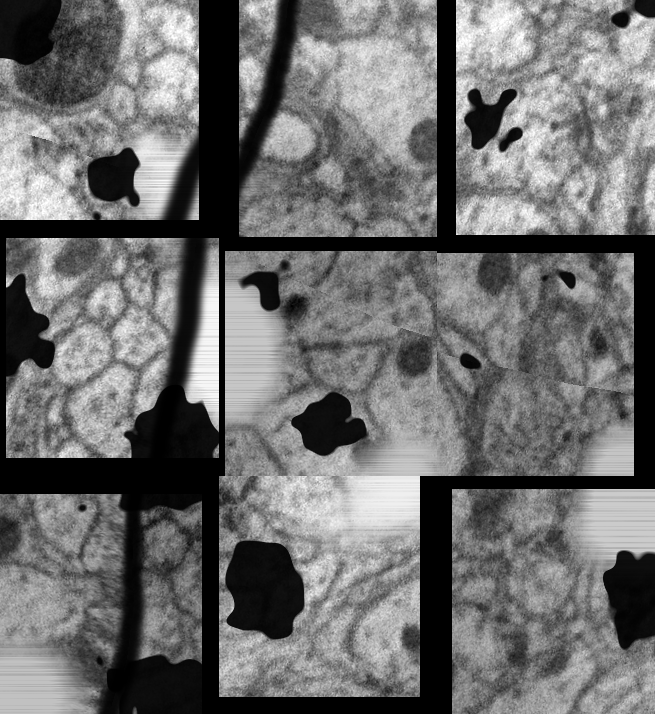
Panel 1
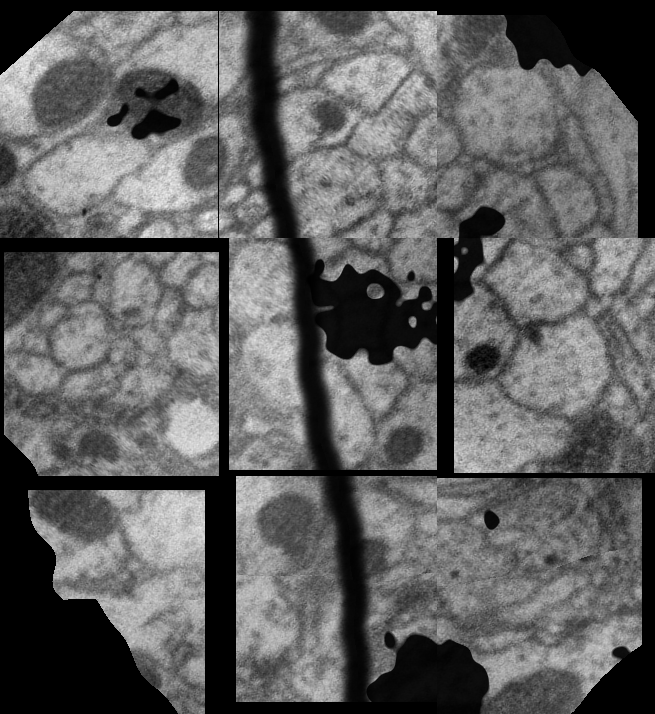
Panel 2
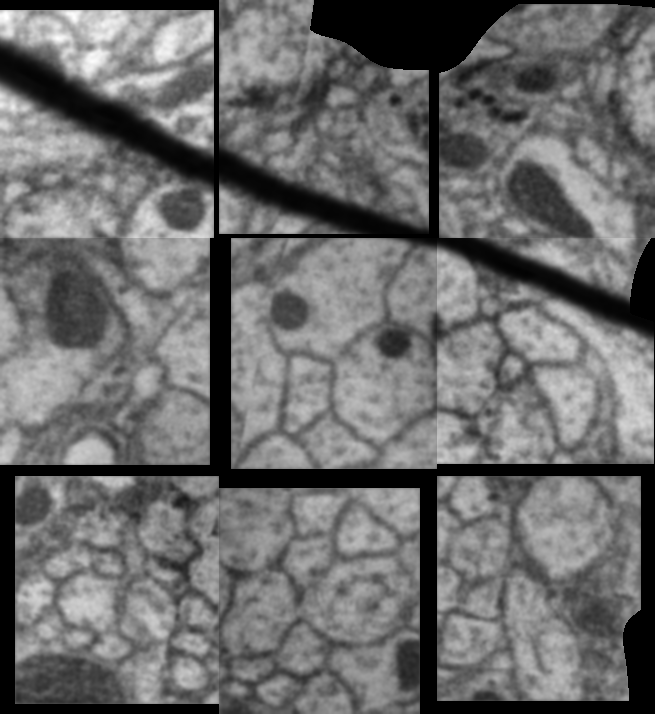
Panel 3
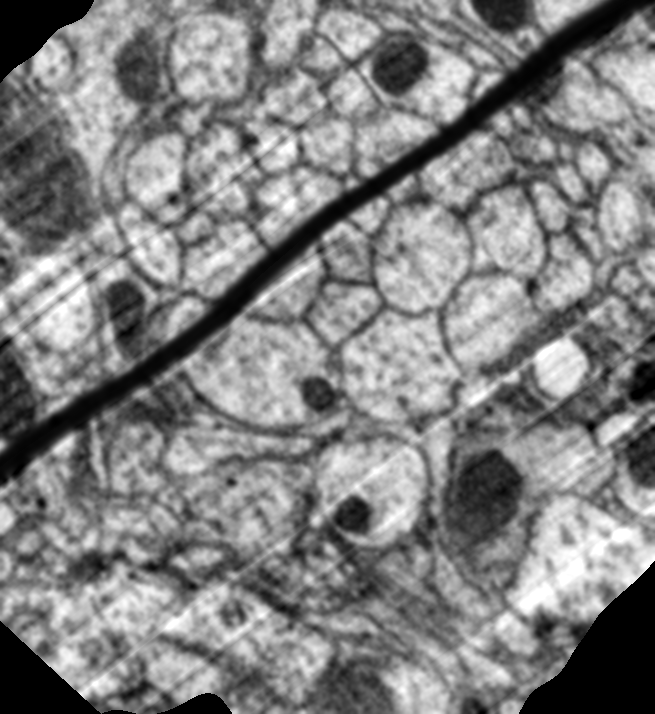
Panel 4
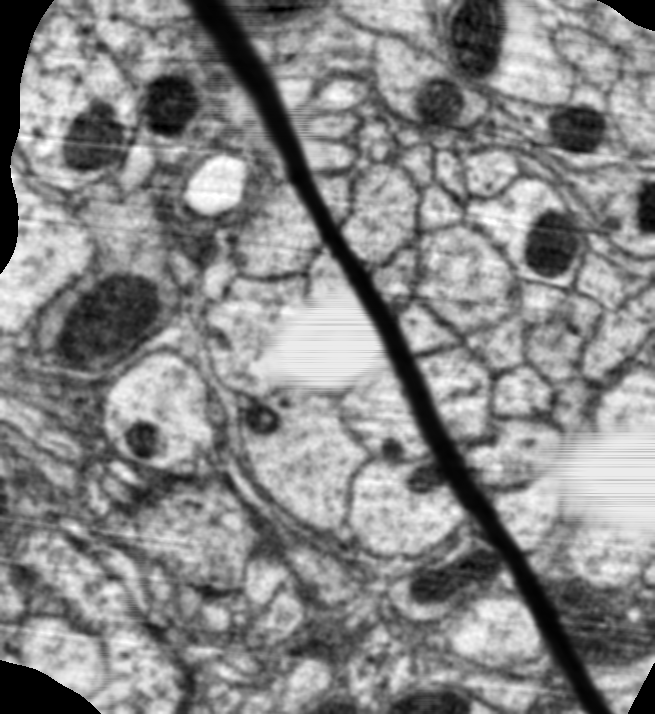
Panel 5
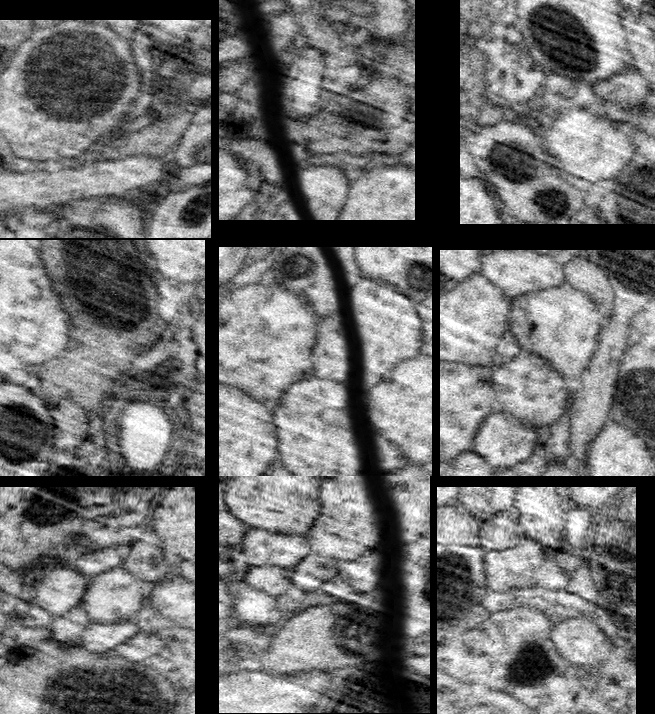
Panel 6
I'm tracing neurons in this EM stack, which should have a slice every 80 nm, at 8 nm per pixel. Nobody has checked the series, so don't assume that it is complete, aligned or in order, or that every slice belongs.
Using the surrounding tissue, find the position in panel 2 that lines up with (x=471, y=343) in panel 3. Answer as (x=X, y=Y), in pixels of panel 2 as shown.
(x=558, y=296)

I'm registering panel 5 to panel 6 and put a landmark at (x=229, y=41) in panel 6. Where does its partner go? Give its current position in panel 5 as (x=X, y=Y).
(x=109, y=566)

